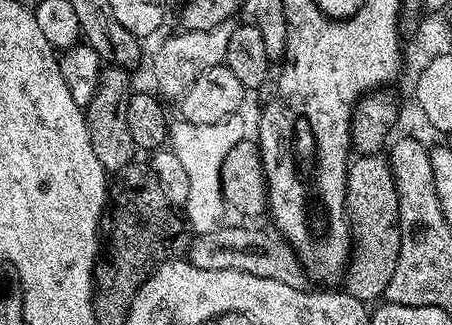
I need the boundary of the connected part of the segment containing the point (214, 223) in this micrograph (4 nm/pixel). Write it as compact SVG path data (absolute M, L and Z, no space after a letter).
M177 119L170 124L167 141L172 153L183 165L189 184L183 198L183 217L194 234L209 233L222 224L221 216L227 212L227 205L222 200L221 164L227 158L227 153L246 137L247 131L237 119L220 121L214 125L192 125Z

